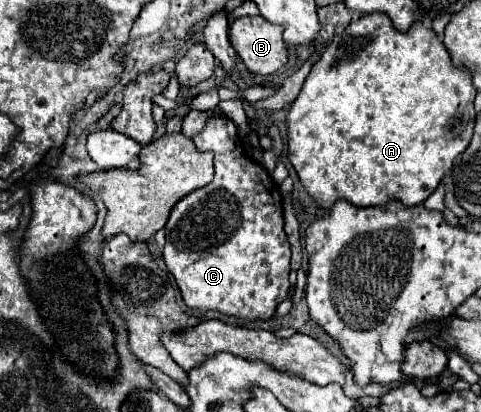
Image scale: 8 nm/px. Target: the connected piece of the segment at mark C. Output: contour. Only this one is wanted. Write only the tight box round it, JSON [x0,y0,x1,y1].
[163,117,291,321]

